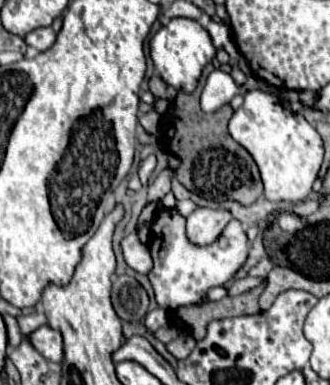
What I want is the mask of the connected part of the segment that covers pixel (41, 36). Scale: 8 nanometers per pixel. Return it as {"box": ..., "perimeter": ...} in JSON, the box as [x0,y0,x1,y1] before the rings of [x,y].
{"box":[25,16,61,50],"perimeter":[[[57,16],[55,20],[53,20],[53,24],[51,26],[45,26],[45,28],[37,28],[37,30],[33,30],[33,32],[29,32],[27,36],[25,36],[25,42],[29,44],[29,46],[33,46],[33,48],[37,48],[37,50],[47,50],[53,42],[55,42],[55,38],[57,38],[57,32],[59,32],[59,28],[61,28],[61,16]]]}

